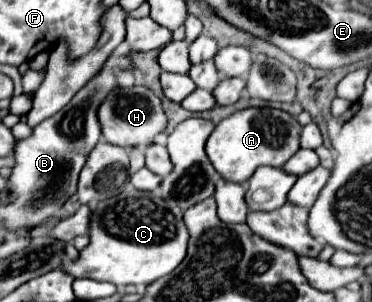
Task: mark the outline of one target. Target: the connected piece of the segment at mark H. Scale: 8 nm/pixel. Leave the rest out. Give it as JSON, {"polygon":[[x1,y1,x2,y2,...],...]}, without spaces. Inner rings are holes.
{"polygon":[[121,87,115,93,111,93,99,107,99,121,103,125,103,139,127,151,133,147,145,149,151,143,155,143,157,135,167,131,167,115,163,111,161,99,147,87,131,87,131,89]]}

